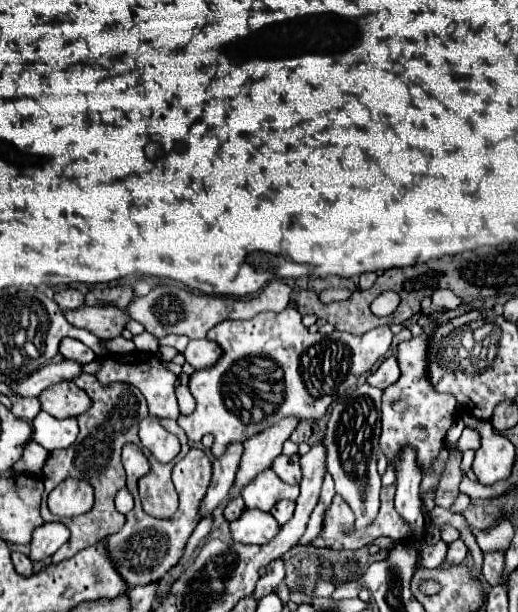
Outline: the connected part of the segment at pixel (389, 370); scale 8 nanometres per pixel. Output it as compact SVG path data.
M387 357L387 359L379 365L379 369L367 377L367 383L373 385L373 387L377 387L377 389L385 389L385 387L393 385L397 379L399 379L397 359L395 359L395 357Z

